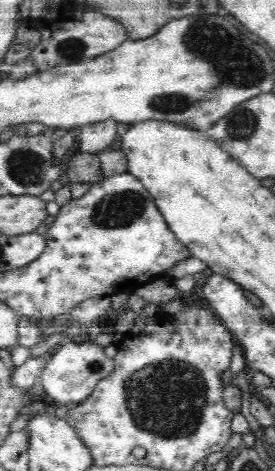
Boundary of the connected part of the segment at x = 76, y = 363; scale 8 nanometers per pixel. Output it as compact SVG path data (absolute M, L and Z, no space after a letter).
M71 340L58 349L46 363L44 372L41 372L40 380L44 390L55 401L68 406L72 403L80 403L90 396L97 382L108 378L115 369L115 356L110 358L104 351L104 347L94 341L79 342Z

